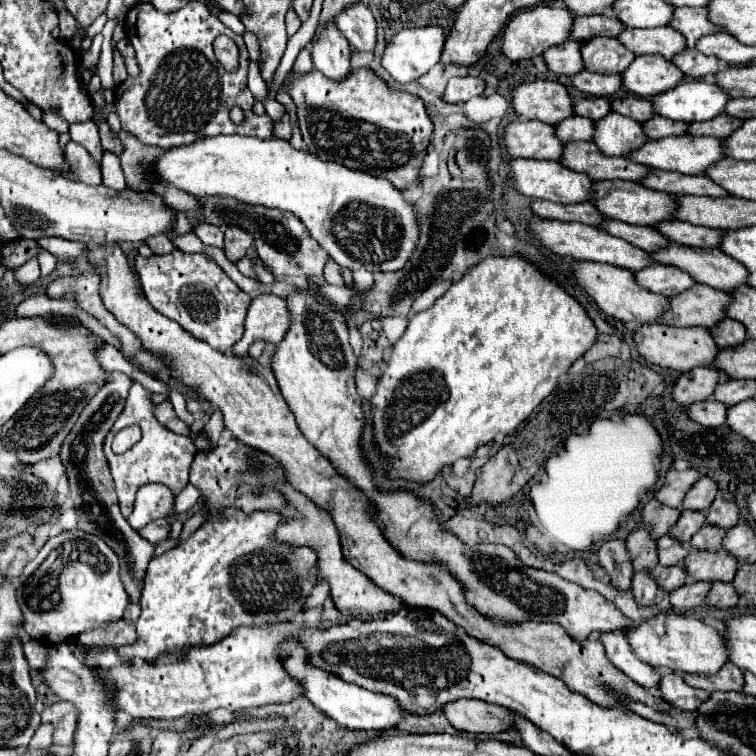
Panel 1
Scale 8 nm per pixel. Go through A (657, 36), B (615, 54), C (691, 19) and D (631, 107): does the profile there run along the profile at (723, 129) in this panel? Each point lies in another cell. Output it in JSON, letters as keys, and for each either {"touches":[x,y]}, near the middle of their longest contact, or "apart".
{"A":"apart","B":"apart","C":"apart","D":"apart"}

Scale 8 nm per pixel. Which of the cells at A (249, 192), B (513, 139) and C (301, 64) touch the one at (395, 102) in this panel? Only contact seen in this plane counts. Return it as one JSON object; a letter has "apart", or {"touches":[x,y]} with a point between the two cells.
{"A":{"touches":[353,169]},"B":"apart","C":{"touches":[303,72]}}

